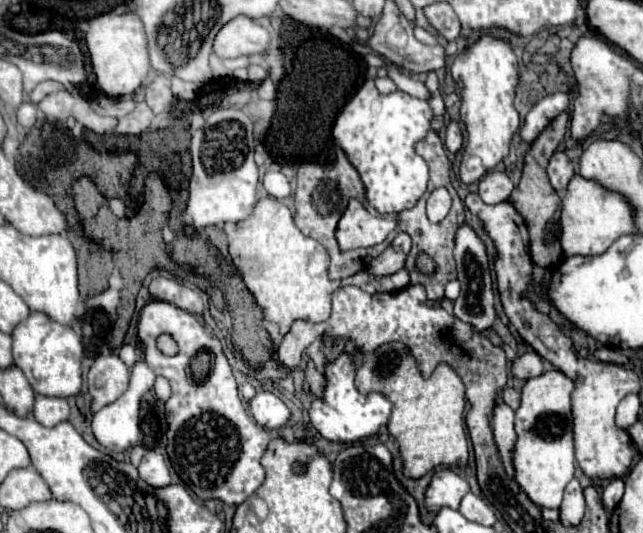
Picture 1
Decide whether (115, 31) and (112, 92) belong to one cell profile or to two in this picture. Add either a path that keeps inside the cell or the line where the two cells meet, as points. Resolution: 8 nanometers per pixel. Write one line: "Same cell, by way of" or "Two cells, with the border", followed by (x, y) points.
Same cell, by way of (114, 62)

